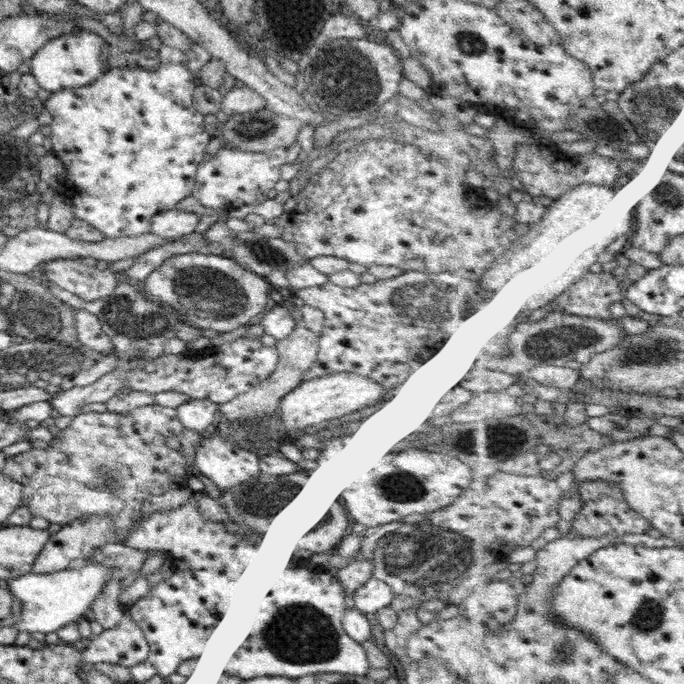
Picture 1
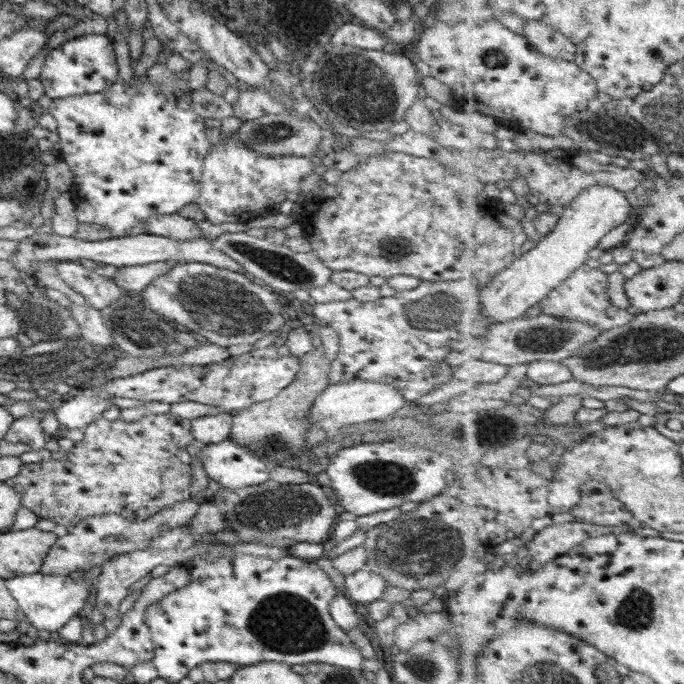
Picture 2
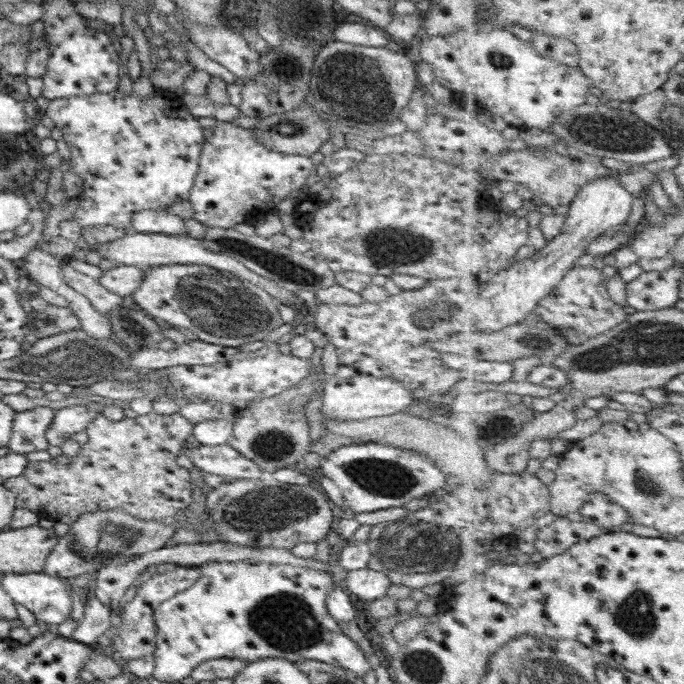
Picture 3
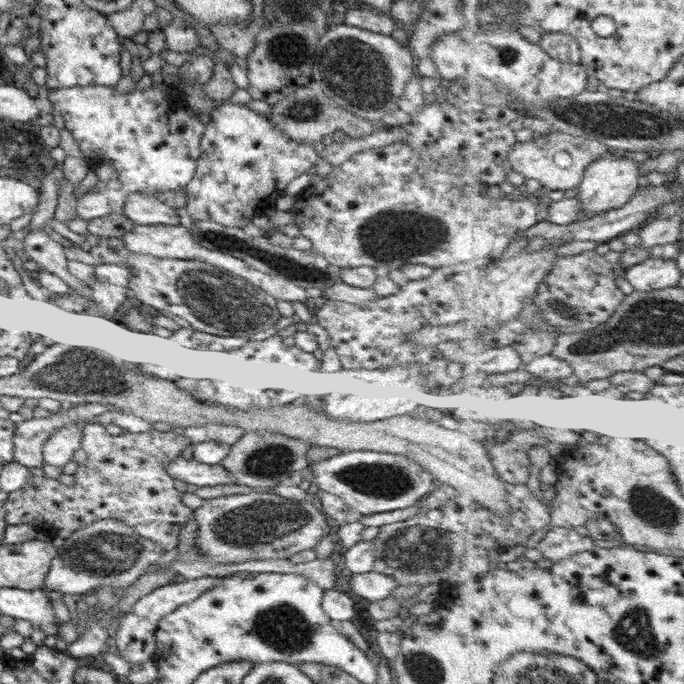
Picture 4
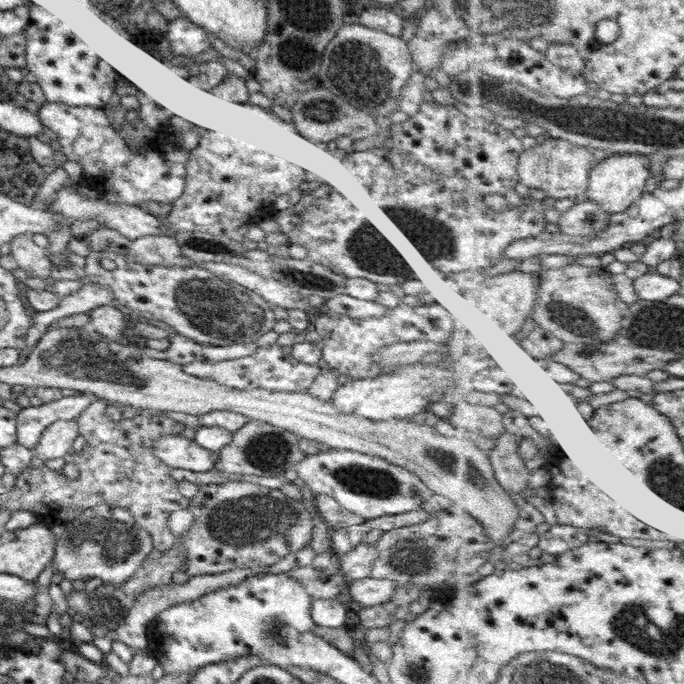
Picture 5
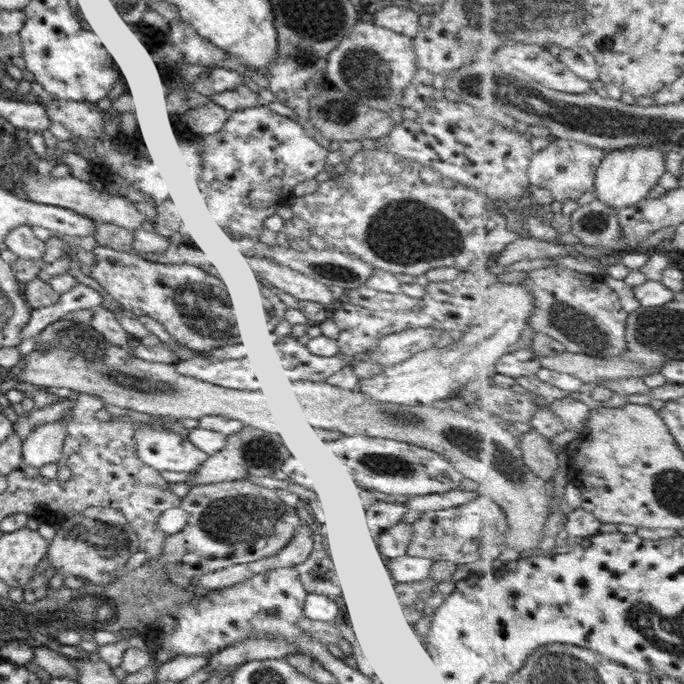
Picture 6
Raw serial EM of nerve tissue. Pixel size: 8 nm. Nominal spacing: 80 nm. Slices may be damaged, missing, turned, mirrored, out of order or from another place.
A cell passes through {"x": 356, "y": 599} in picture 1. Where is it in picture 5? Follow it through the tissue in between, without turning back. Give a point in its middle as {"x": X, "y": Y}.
{"x": 370, "y": 593}

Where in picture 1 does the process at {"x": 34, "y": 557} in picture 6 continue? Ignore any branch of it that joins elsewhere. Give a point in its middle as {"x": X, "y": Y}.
{"x": 2, "y": 554}

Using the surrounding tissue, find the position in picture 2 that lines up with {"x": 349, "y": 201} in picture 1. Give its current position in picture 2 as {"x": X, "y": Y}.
{"x": 366, "y": 215}

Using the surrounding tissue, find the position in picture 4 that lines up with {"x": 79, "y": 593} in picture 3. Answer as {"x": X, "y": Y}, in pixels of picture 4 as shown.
{"x": 76, "y": 609}

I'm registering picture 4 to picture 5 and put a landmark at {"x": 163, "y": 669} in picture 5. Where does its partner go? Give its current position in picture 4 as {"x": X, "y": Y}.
{"x": 169, "y": 671}

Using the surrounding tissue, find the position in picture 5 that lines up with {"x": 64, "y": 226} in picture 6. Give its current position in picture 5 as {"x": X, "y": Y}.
{"x": 62, "y": 231}

